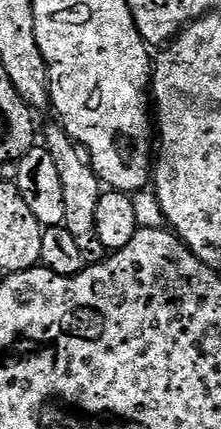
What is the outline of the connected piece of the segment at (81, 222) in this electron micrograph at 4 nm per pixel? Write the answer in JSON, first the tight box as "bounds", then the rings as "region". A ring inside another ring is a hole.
{"bounds":[45,123,105,259],"region":[[[52,123],[48,127],[45,147],[49,155],[53,155],[53,163],[57,163],[57,175],[61,175],[61,191],[65,195],[65,219],[62,226],[69,231],[69,235],[73,235],[77,247],[81,247],[81,251],[88,259],[98,258],[104,252],[104,247],[97,239],[95,216],[99,196],[105,189],[99,176],[95,174],[95,168],[91,165],[87,148],[78,145],[58,123]]]}

